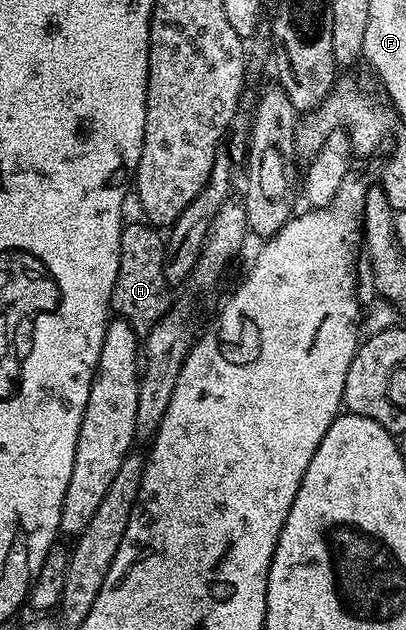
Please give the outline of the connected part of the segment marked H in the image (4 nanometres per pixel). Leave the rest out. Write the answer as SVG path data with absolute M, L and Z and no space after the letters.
M147 222L125 223L120 229L120 261L118 278L114 282L111 307L116 308L121 317L127 320L137 333L147 333L170 311L168 292L170 285L164 277L164 249L166 240L159 236L157 229Z

